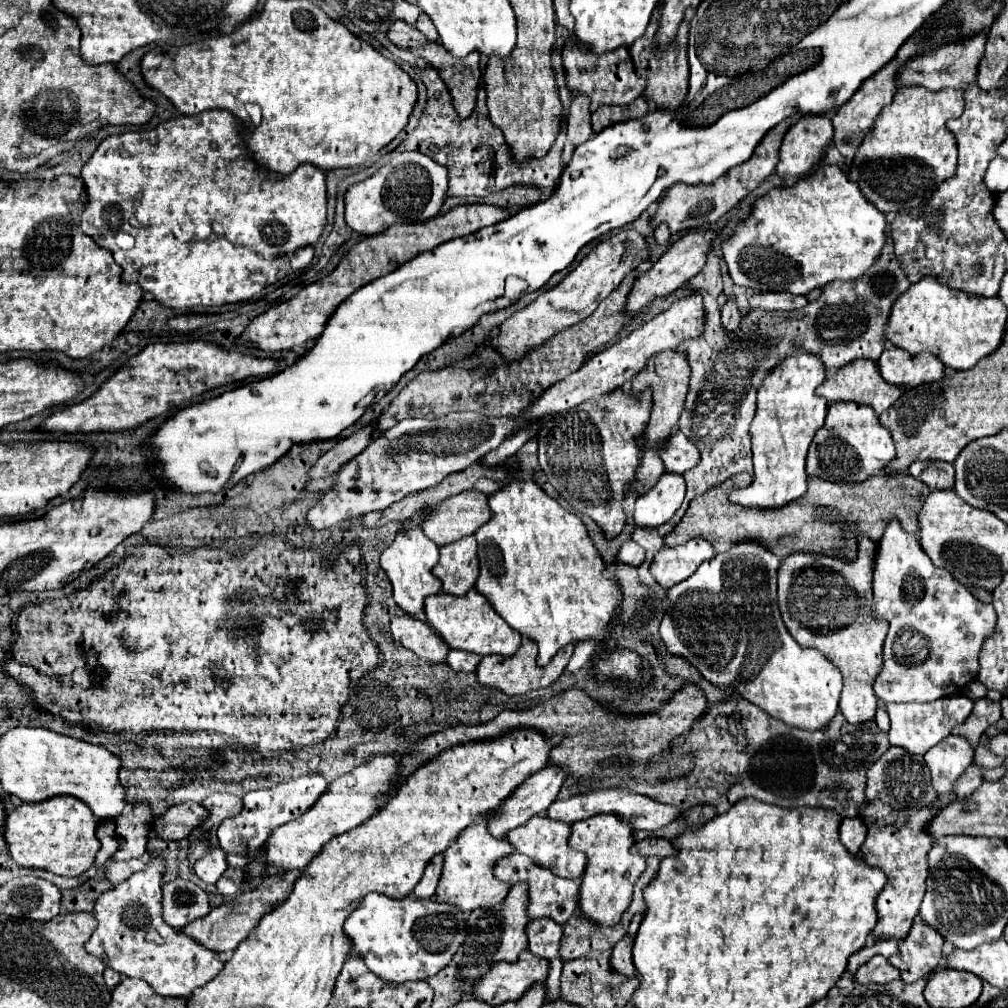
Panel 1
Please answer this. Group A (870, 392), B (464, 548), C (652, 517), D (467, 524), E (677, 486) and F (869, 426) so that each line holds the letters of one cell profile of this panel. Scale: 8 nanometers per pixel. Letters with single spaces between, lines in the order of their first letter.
A
B
C E
D
F

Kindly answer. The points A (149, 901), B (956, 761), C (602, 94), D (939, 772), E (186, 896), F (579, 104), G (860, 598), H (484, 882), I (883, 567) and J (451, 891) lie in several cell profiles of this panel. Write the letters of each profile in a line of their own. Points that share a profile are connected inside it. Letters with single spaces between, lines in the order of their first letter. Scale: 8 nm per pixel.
A
B D
C
E
F
G
H J
I

